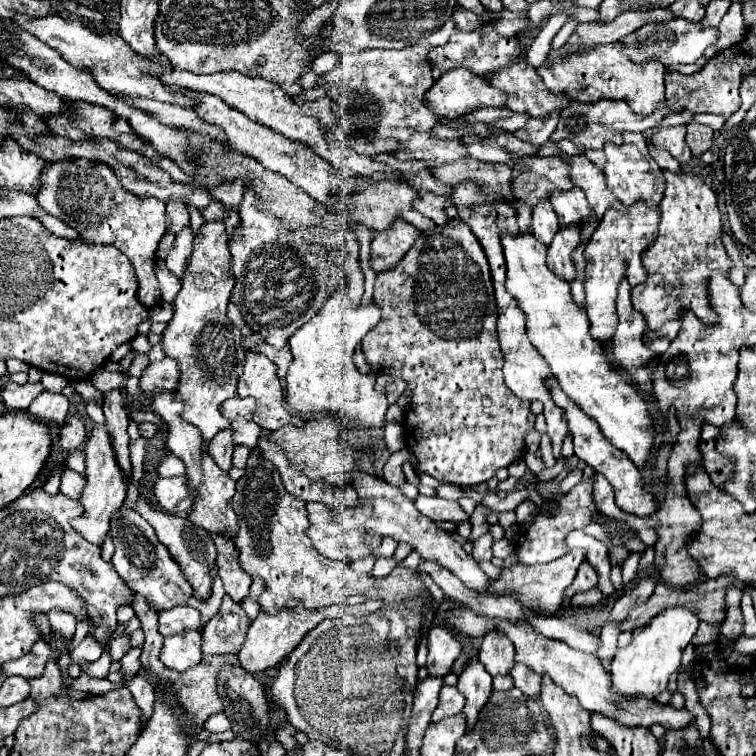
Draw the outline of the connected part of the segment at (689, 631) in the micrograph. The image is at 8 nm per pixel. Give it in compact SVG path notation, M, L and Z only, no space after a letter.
M671 608L655 616L641 632L633 632L633 640L629 646L621 648L611 666L611 682L613 692L621 698L645 696L655 700L663 690L667 690L669 676L677 672L681 666L681 652L691 642L695 630L699 626L697 616L685 608Z

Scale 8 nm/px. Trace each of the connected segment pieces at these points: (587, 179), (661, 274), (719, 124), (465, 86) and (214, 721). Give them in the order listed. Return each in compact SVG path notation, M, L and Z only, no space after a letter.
M569 156L567 164L571 166L571 180L579 186L597 218L603 218L609 208L621 212L621 202L609 192L603 172L587 156Z
M665 172L665 182L665 196L659 204L661 220L657 238L643 256L649 278L645 284L633 288L633 308L643 314L649 332L657 332L669 320L679 320L683 312L695 312L703 324L715 326L719 324L719 316L709 304L707 284L713 270L729 274L733 268L721 242L721 214L715 192L697 174L677 176Z
M697 114L695 118L692 120L693 122L698 122L701 124L705 124L713 128L715 131L719 131L722 129L724 123L726 122L726 117L723 115L715 115L715 114Z
M457 68L453 72L445 72L433 84L433 88L429 88L429 92L425 92L425 104L429 104L429 108L435 112L435 116L439 120L455 120L463 114L473 112L475 108L483 108L483 106L501 108L505 104L505 94L501 90L493 88L483 76L477 76L465 68Z
M217 713L209 716L204 724L204 728L211 733L220 733L231 729L231 723L224 713Z

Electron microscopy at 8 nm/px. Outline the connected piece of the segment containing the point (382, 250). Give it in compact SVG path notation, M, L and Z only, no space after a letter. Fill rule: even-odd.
M397 220L393 228L377 232L371 242L371 266L377 272L395 268L401 258L409 252L421 232L405 220Z

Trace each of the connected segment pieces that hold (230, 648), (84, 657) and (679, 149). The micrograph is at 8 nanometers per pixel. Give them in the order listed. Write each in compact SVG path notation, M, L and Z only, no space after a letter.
M225 596L215 620L209 620L205 630L201 632L203 656L237 654L249 628L249 622L241 620L243 616L243 610L237 610L237 604L229 596Z
M91 635L87 636L81 644L73 650L73 660L75 663L94 662L103 653L101 644Z
M685 126L663 128L659 134L655 134L651 138L651 144L655 148L667 150L681 166L689 166L687 162L691 162L691 150L685 142Z

